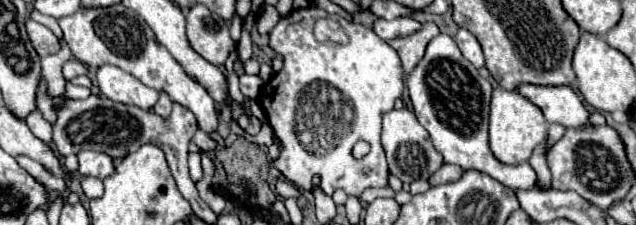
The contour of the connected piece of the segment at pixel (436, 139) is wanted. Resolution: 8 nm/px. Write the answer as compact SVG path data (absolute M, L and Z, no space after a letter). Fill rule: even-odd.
M439 34L437 38L433 38L433 42L429 42L423 60L407 76L407 88L419 124L429 132L435 150L443 156L447 164L457 164L463 170L489 174L511 190L539 188L539 178L529 162L507 166L501 164L489 150L487 126L493 88L489 80L481 78L477 68L467 58L463 58L459 46L451 36Z

